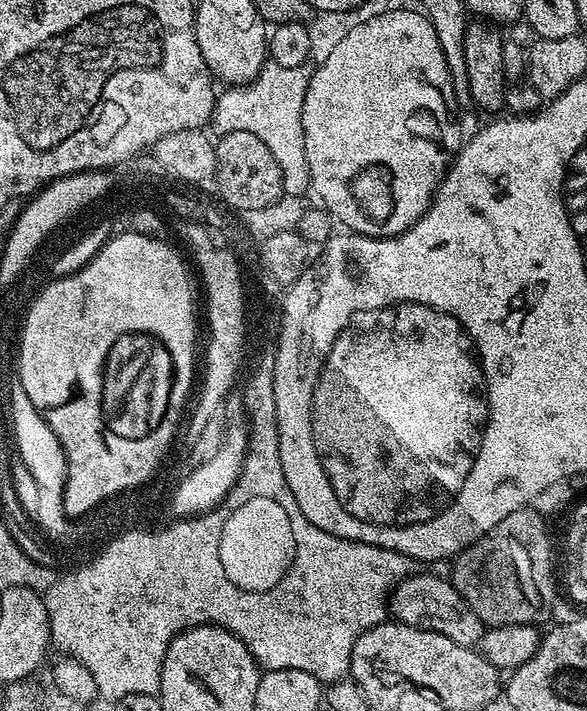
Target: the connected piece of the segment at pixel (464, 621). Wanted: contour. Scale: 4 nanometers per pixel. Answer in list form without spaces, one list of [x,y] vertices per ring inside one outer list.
[[[413,574],[397,584],[390,597],[390,612],[399,623],[414,626],[422,630],[430,630],[438,634],[446,634],[450,642],[458,642],[458,646],[467,648],[479,645],[483,638],[486,625],[483,620],[470,610],[470,606],[458,594],[451,579],[440,576],[419,576]]]

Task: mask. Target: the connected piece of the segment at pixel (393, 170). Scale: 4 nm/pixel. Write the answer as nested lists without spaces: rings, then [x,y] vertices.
[[[397,10],[393,13],[382,14],[381,17],[370,18],[368,22],[364,22],[360,26],[354,26],[350,30],[350,34],[346,34],[346,38],[342,38],[338,42],[338,46],[331,50],[330,58],[326,61],[322,61],[315,65],[314,71],[308,77],[308,89],[306,90],[306,102],[302,106],[302,134],[304,135],[304,145],[306,146],[306,162],[310,166],[310,178],[312,183],[310,185],[311,191],[317,192],[324,201],[322,201],[323,207],[327,209],[329,213],[337,221],[340,220],[345,224],[345,229],[351,230],[357,236],[379,236],[381,238],[386,236],[401,236],[406,229],[409,228],[411,224],[416,224],[418,218],[422,218],[422,214],[426,209],[432,206],[432,197],[436,195],[437,188],[440,187],[440,183],[443,182],[445,176],[448,175],[449,167],[456,155],[462,147],[462,136],[460,140],[460,124],[456,121],[456,112],[452,107],[456,104],[456,99],[458,99],[458,93],[452,86],[452,80],[446,74],[446,69],[444,66],[444,59],[442,58],[442,46],[436,44],[436,35],[434,34],[434,26],[430,21],[428,21],[427,15],[423,11],[410,11],[410,10]]]

